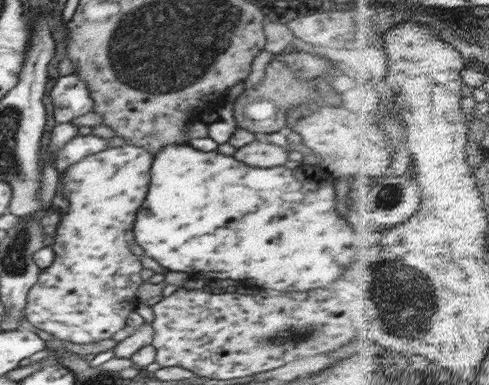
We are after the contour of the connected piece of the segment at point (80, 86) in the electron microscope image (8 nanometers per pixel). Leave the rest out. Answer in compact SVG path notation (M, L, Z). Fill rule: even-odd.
M77 73L60 76L50 96L57 123L71 123L73 118L83 116L95 107L85 81Z

